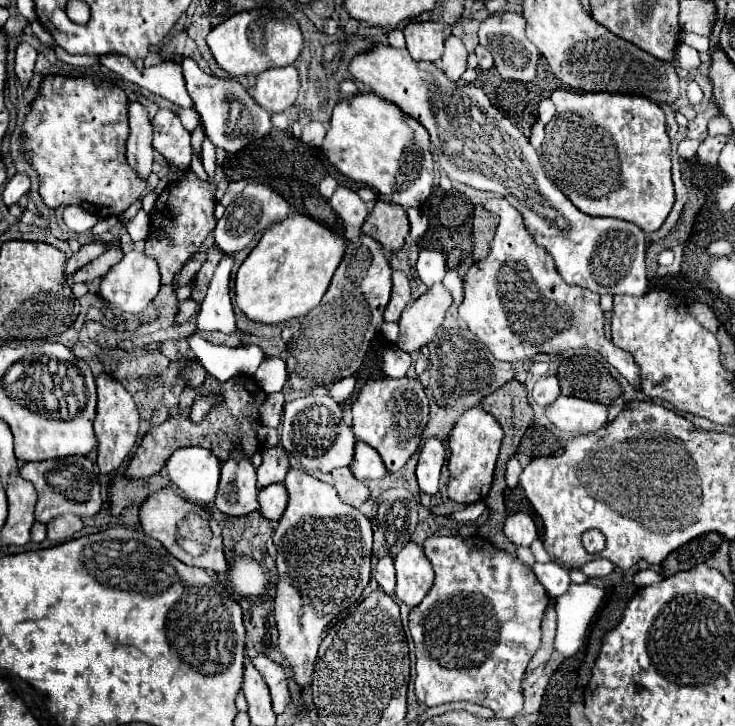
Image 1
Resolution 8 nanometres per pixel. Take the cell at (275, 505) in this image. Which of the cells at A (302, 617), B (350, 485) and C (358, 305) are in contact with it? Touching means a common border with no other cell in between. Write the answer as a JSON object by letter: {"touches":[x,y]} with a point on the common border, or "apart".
{"A":{"touches":[286,502]},"B":"apart","C":"apart"}

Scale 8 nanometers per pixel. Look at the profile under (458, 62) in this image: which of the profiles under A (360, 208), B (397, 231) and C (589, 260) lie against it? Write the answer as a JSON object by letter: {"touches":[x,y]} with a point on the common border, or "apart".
{"A":"apart","B":"apart","C":{"touches":[446,75]}}

